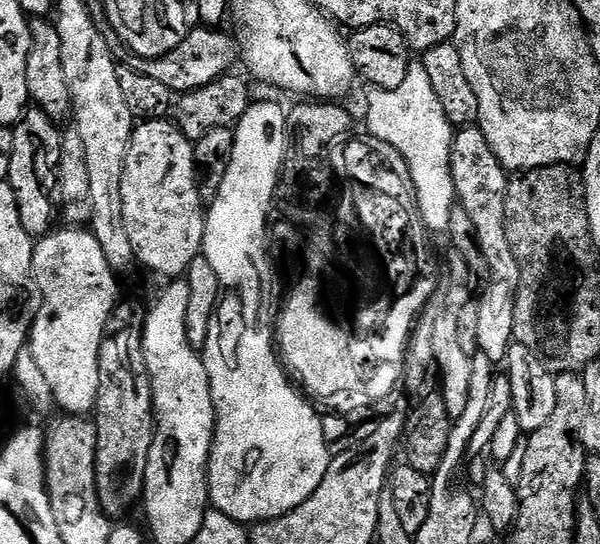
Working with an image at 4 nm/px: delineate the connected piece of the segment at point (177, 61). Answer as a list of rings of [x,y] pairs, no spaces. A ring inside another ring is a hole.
[[[196,27],[186,32],[185,38],[175,51],[171,51],[166,57],[139,57],[130,56],[127,61],[128,68],[139,71],[143,75],[151,75],[158,83],[163,83],[174,95],[184,95],[207,87],[212,81],[218,81],[220,77],[226,76],[229,69],[239,57],[239,50],[234,38],[229,37],[217,27]]]

